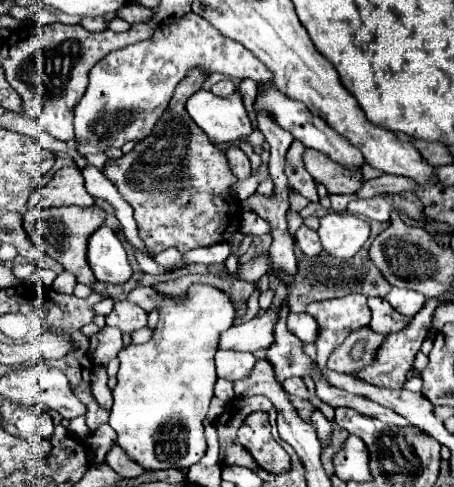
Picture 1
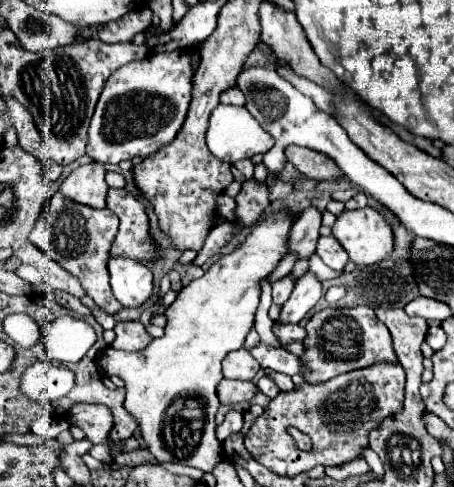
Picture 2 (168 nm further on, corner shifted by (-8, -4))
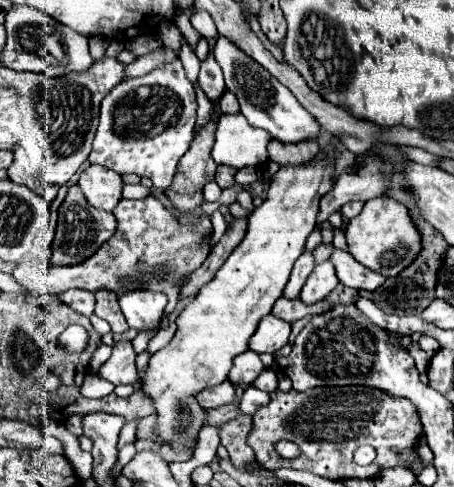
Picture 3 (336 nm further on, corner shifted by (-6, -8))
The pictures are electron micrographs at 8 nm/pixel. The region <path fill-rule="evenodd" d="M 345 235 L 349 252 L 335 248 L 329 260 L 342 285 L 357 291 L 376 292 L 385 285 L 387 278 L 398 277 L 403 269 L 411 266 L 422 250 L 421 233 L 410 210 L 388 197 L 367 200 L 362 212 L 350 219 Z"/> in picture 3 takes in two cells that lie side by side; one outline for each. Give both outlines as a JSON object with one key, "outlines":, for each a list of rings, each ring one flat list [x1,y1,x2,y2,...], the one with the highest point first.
{"outlines":[[[388,197,367,200,362,212,350,219,345,235,352,258,387,278,398,277,403,269,415,262,422,250,421,233,411,217,410,210,404,204]],[[338,248,333,251,329,260,334,265,336,275,343,286,373,293,385,285,387,277,356,262,348,251]]]}

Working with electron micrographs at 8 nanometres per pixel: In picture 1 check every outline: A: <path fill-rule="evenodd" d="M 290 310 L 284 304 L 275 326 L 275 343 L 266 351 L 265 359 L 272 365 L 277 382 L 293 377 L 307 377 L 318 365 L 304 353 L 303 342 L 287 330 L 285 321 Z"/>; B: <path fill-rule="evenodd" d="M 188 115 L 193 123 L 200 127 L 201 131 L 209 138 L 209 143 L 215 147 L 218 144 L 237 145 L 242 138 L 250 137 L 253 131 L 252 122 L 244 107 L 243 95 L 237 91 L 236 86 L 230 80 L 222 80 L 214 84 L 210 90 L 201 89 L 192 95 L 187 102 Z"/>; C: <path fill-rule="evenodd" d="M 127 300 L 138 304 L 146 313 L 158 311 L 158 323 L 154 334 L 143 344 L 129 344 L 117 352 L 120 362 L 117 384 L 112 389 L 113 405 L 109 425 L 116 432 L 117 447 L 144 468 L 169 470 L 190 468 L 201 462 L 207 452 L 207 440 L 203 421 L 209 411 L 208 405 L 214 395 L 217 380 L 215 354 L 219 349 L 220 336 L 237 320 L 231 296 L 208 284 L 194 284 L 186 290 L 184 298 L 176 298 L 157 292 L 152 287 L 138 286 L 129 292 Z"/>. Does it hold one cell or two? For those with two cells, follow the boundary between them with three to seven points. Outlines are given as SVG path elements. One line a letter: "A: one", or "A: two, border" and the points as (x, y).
A: one
B: two, border (209, 91), (221, 96), (236, 91)
C: one

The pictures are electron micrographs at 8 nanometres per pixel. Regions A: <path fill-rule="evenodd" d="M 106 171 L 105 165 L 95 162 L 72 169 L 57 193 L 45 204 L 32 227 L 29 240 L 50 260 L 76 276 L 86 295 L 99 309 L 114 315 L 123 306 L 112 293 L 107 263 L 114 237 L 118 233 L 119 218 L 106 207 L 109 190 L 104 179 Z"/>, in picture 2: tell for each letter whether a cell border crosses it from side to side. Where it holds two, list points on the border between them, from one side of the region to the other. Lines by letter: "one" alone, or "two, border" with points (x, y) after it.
A: two, border (57, 193), (60, 192), (78, 203), (84, 203), (91, 207), (105, 207)

